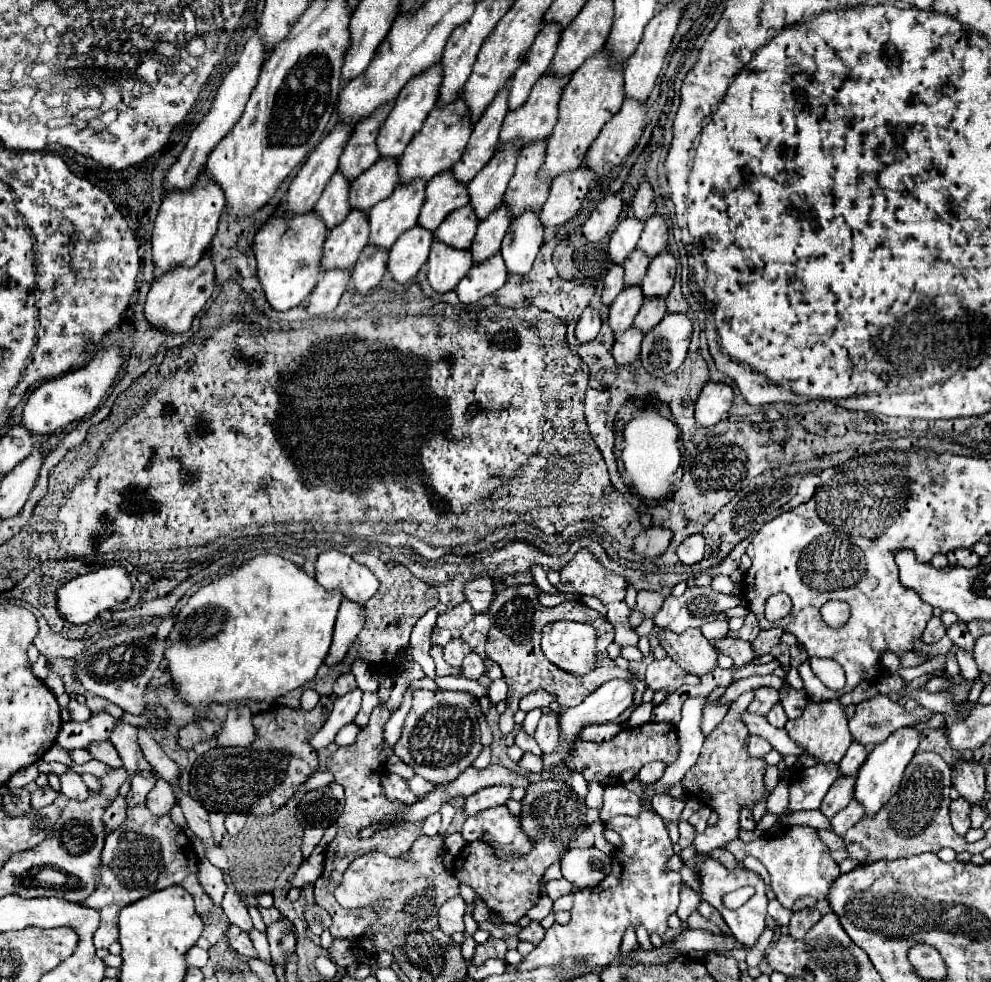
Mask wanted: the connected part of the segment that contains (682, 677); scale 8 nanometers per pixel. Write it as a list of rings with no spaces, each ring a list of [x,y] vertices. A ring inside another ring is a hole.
[[[670,657],[662,659],[662,661],[652,661],[646,669],[646,677],[644,683],[648,689],[652,691],[666,691],[666,695],[674,693],[678,687],[682,685],[698,685],[700,677],[696,675],[688,675],[684,673]]]

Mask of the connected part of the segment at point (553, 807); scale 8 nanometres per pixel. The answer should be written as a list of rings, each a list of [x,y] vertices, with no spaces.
[[[536,781],[526,789],[522,799],[522,813],[520,813],[520,827],[528,837],[532,837],[532,851],[524,857],[510,857],[500,859],[496,857],[494,849],[484,841],[468,843],[458,857],[454,859],[454,877],[472,887],[478,897],[486,901],[486,905],[496,913],[502,915],[508,923],[518,923],[528,909],[532,909],[540,899],[540,879],[544,871],[560,861],[560,857],[568,851],[572,839],[576,839],[586,825],[586,803],[584,799],[572,791],[568,783],[558,781]]]

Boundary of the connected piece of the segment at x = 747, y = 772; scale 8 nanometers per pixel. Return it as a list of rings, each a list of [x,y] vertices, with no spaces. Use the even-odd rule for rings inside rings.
[[[746,691],[742,693],[728,709],[728,715],[724,717],[724,721],[708,735],[708,739],[704,741],[704,747],[700,751],[698,761],[694,763],[694,767],[686,773],[682,787],[692,793],[692,795],[704,795],[698,797],[704,805],[708,805],[714,813],[718,813],[718,821],[714,827],[706,829],[702,835],[698,835],[694,839],[694,847],[698,853],[708,853],[716,847],[726,847],[730,841],[738,839],[738,831],[740,831],[740,811],[742,809],[754,809],[756,803],[760,801],[768,801],[770,793],[762,781],[762,775],[766,771],[766,761],[764,759],[754,759],[748,755],[746,751],[746,743],[748,743],[748,729],[744,727],[744,723],[740,721],[740,713],[750,705],[750,701],[754,699],[756,691]]]

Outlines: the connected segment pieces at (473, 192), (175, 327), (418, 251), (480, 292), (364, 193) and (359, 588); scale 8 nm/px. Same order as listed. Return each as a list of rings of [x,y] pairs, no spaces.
[[[512,143],[496,151],[490,163],[474,177],[472,183],[468,183],[470,205],[474,207],[478,221],[484,221],[490,213],[494,213],[502,205],[508,181],[514,173],[518,149],[520,147]]]
[[[208,253],[200,259],[200,263],[192,269],[176,269],[174,273],[168,273],[160,279],[156,279],[148,291],[148,299],[144,303],[144,315],[146,321],[168,335],[186,333],[192,327],[194,317],[200,313],[204,303],[210,299],[214,291],[214,267],[208,257]]]
[[[418,225],[412,227],[408,233],[404,233],[390,249],[388,257],[390,277],[400,285],[414,279],[428,261],[430,243],[432,243],[432,233],[428,233]]]
[[[494,255],[488,261],[472,265],[472,269],[464,275],[460,285],[456,287],[458,299],[464,305],[472,305],[486,295],[496,293],[508,279],[502,255]]]
[[[376,161],[350,185],[350,209],[368,213],[372,205],[388,199],[396,187],[396,161]]]
[[[326,551],[316,559],[316,581],[330,591],[340,591],[342,597],[364,605],[380,587],[374,573],[340,551]]]

